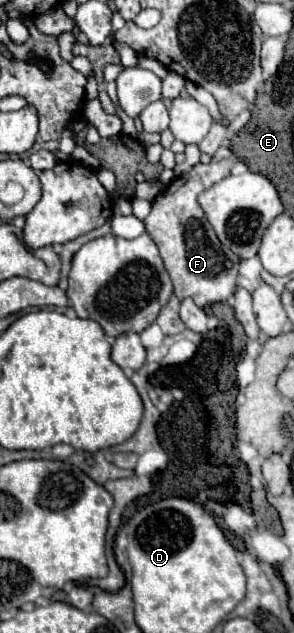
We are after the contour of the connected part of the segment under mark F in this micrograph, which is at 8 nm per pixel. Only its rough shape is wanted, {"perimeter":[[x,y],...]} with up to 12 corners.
{"perimeter":[[197,163],[143,221],[177,299],[227,301],[241,259],[197,195],[227,177]]}

